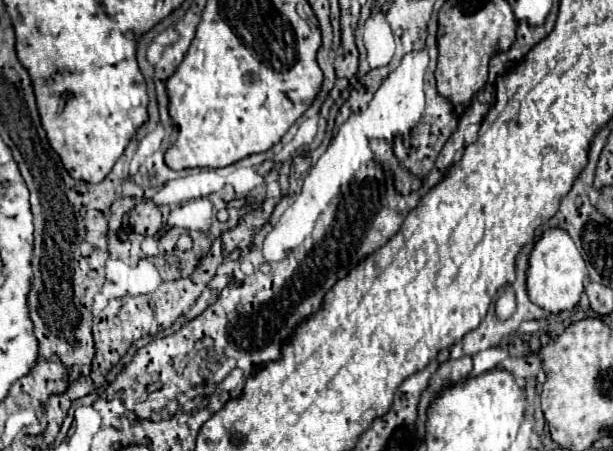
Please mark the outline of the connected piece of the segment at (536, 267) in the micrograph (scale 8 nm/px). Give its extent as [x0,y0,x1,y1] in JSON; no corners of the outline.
[526,227,588,313]

